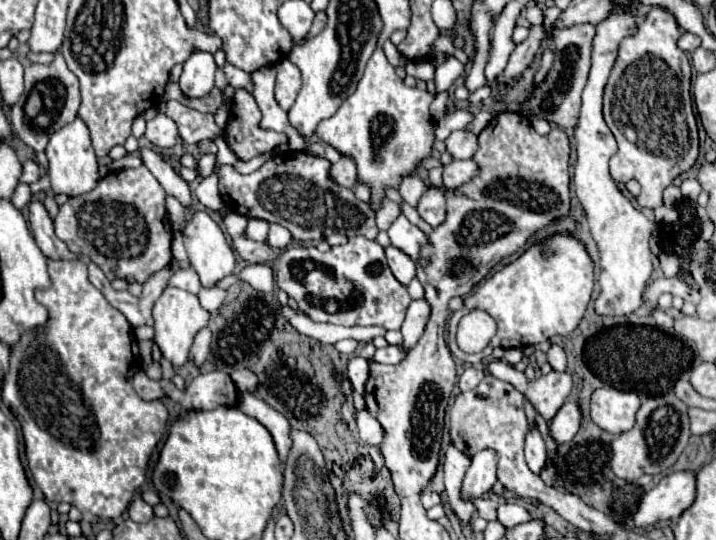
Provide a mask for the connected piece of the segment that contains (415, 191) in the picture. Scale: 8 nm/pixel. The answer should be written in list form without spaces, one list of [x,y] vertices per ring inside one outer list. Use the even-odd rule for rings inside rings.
[[[416,174],[406,176],[404,182],[400,184],[400,196],[402,196],[410,206],[414,206],[414,208],[416,208],[418,200],[422,198],[422,195],[426,190],[427,186],[425,186],[424,182],[420,180]]]

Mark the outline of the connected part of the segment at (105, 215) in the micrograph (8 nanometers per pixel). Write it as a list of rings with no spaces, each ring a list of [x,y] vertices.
[[[144,164],[140,168],[110,172],[98,182],[92,192],[82,194],[80,198],[70,198],[64,206],[60,206],[54,226],[56,236],[66,242],[66,246],[74,254],[90,256],[90,260],[104,270],[108,280],[128,278],[138,284],[144,284],[154,272],[160,272],[172,262],[172,226],[168,222],[166,212],[166,192]]]

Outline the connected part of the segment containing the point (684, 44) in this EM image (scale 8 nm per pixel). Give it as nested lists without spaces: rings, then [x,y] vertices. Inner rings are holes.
[[[684,32],[678,44],[680,44],[680,48],[682,48],[684,52],[694,52],[694,50],[700,46],[700,38],[698,38],[698,36],[694,36],[694,34]]]

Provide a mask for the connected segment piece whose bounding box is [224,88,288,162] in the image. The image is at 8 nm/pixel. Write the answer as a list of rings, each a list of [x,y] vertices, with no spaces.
[[[240,88],[232,98],[230,118],[224,128],[224,140],[232,152],[246,162],[258,154],[272,152],[280,144],[286,144],[288,136],[274,130],[262,130],[260,108],[256,106],[256,100],[250,92]]]

